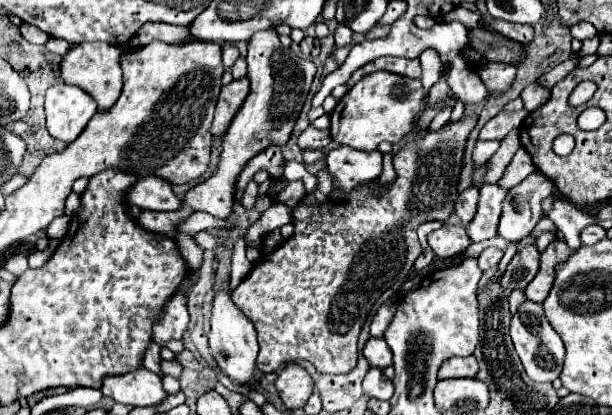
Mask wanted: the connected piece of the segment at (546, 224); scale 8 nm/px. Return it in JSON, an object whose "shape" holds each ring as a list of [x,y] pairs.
{"shape":[[[548,217],[542,218],[534,228],[533,232],[518,242],[518,249],[520,250],[525,245],[534,244],[542,232],[553,232],[555,234],[558,232],[556,226]]]}

